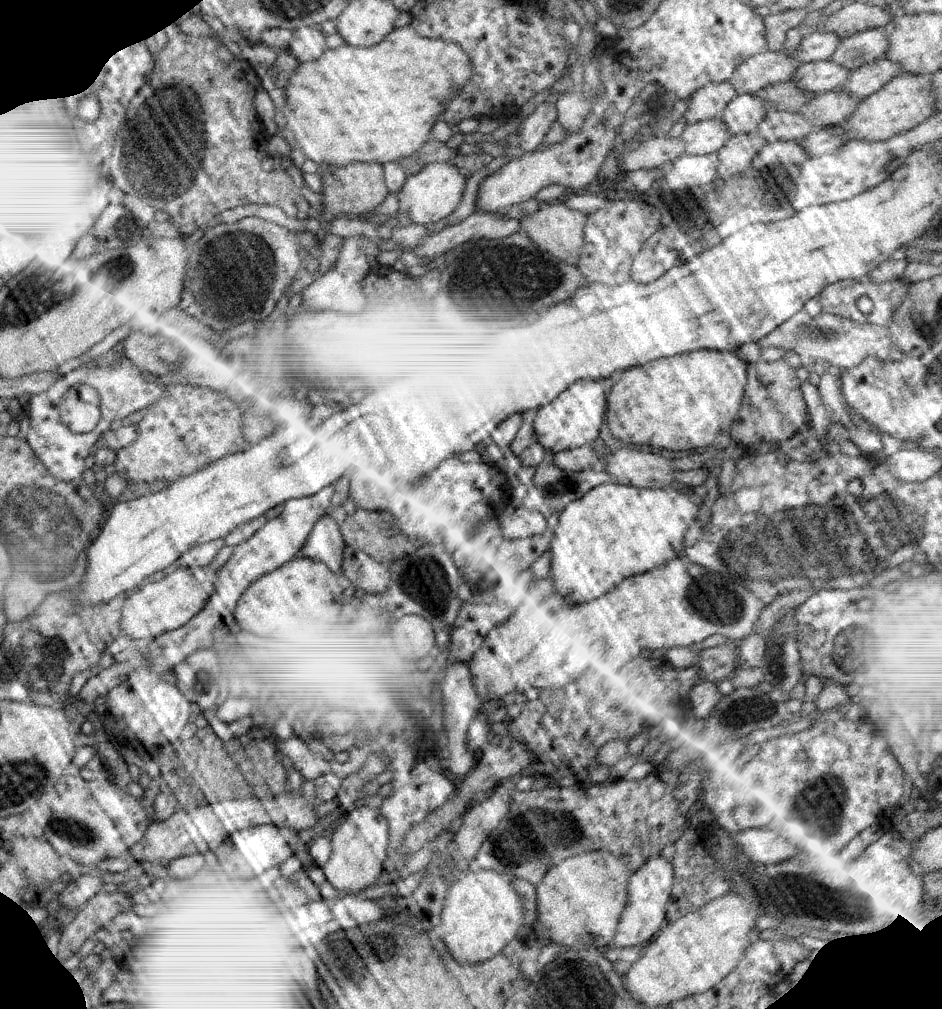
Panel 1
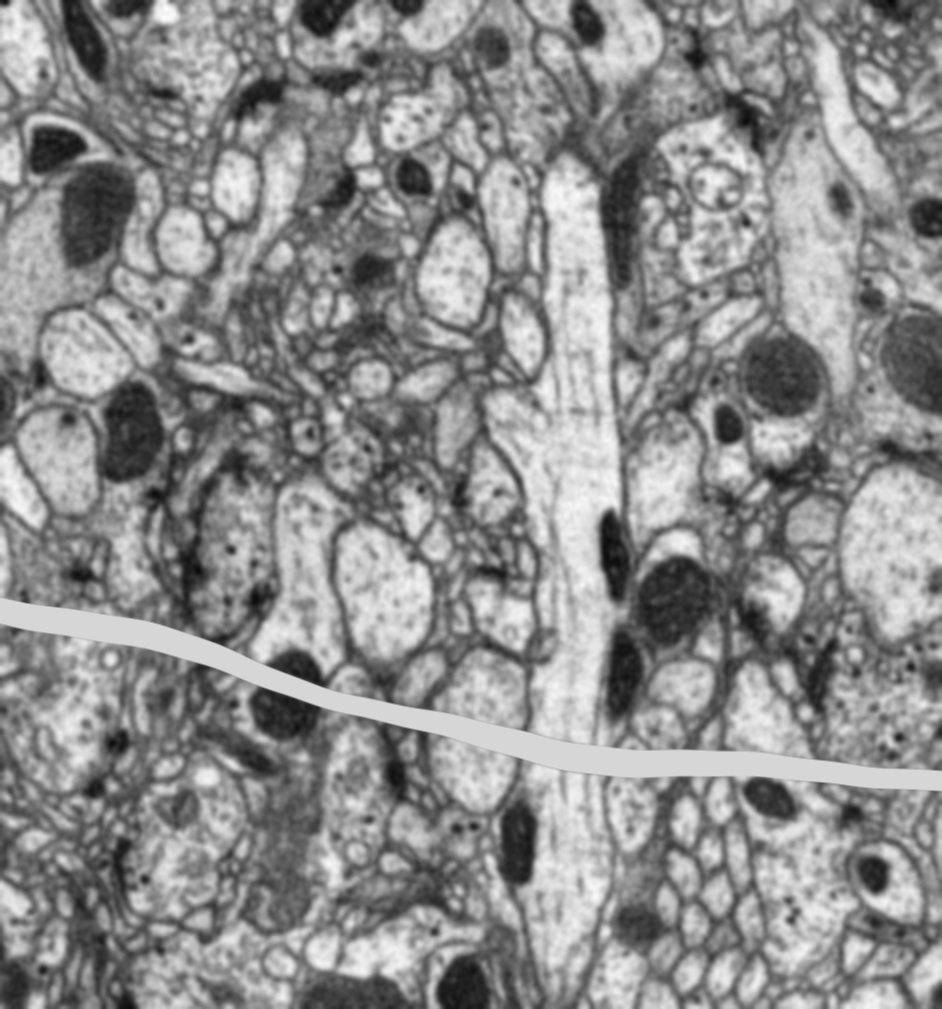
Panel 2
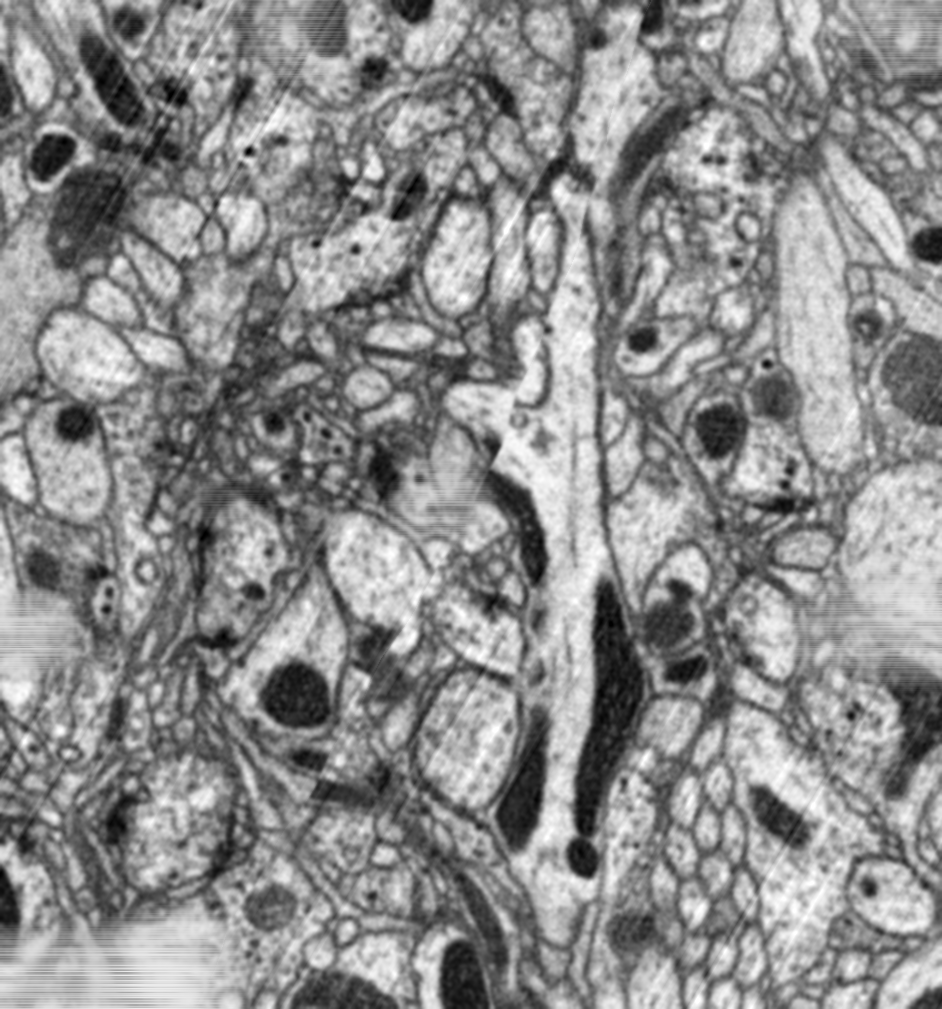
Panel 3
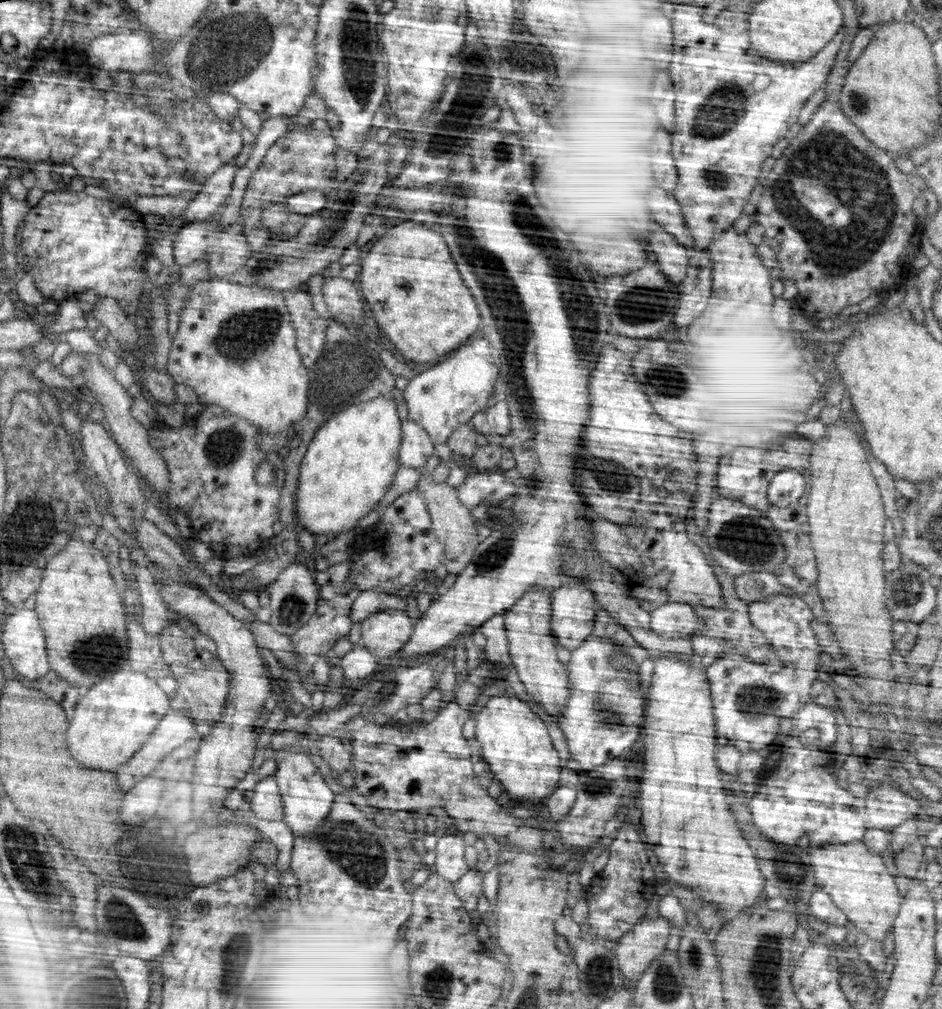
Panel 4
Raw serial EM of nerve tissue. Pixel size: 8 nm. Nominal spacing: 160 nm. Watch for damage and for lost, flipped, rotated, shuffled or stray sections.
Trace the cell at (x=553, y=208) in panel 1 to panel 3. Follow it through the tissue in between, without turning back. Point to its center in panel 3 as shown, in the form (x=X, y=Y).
(x=670, y=723)

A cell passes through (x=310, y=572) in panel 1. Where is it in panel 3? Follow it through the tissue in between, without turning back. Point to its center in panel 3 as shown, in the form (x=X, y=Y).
(x=456, y=262)

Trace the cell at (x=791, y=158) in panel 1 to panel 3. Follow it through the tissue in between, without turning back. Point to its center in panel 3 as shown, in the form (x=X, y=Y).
(x=663, y=884)

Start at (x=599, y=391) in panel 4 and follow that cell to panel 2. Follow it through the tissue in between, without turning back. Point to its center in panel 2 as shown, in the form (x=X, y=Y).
(x=664, y=490)

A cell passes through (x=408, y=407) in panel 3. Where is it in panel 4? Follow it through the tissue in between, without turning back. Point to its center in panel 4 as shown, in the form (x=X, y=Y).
(x=368, y=601)

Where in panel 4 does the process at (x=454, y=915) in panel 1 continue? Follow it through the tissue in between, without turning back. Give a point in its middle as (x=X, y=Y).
(x=115, y=718)

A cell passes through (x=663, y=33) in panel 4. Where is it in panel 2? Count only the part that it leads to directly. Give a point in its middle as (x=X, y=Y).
(x=748, y=989)

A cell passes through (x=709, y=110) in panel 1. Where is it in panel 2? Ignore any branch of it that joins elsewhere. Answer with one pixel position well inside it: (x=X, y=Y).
(x=738, y=851)

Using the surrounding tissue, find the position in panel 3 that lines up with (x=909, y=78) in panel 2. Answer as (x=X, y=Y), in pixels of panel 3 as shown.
(x=901, y=103)

